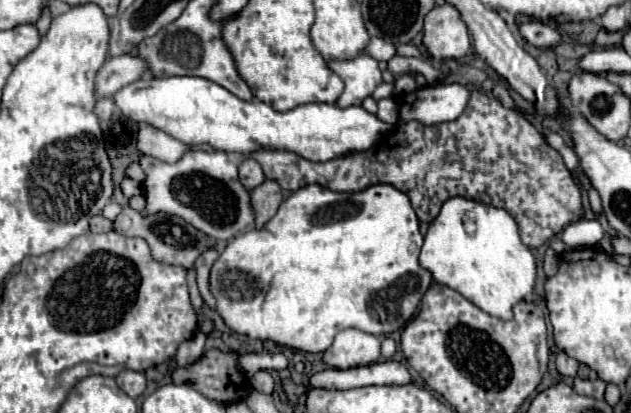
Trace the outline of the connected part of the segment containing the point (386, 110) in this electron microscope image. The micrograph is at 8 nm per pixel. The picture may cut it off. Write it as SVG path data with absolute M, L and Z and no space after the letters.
M379 99L379 111L377 111L377 117L385 123L391 123L395 125L399 121L399 111L397 111L397 103L393 99Z

